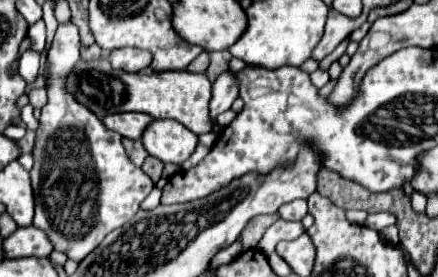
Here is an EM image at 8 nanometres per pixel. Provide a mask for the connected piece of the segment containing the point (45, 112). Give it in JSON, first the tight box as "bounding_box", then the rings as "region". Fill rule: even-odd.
{"bounding_box":[30,23,154,261],"region":[[[72,23],[58,25],[44,63],[44,69],[48,71],[48,101],[41,109],[32,151],[34,167],[30,171],[36,193],[34,225],[46,231],[54,247],[74,261],[82,261],[110,231],[128,223],[154,189],[152,179],[128,159],[122,137],[108,131],[92,111],[68,95],[66,81],[78,61],[78,27]]]}

